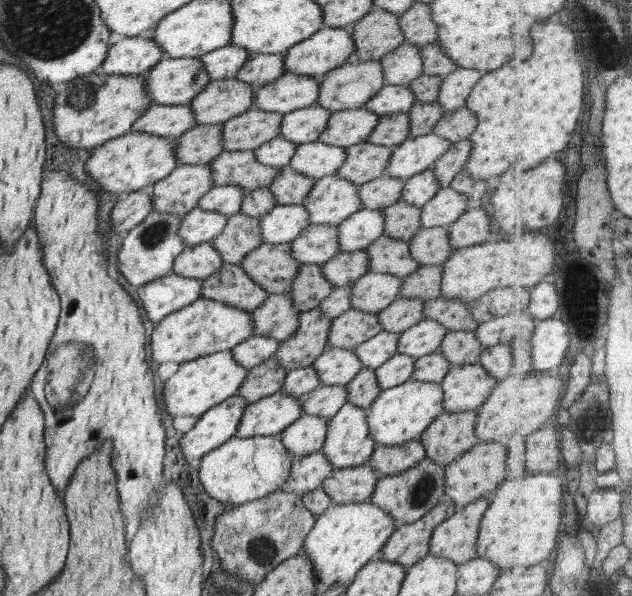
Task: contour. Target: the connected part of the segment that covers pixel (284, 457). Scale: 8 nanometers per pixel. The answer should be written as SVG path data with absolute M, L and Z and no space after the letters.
M281 434L271 436L233 436L226 443L202 456L198 477L204 491L228 507L254 501L281 489L290 473L295 457L288 453Z

